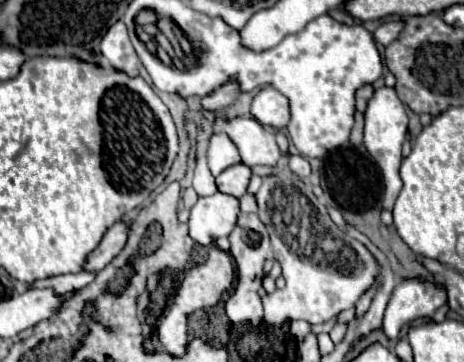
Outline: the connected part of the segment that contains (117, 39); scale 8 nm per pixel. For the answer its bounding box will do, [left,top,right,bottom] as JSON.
[101,20,139,76]

